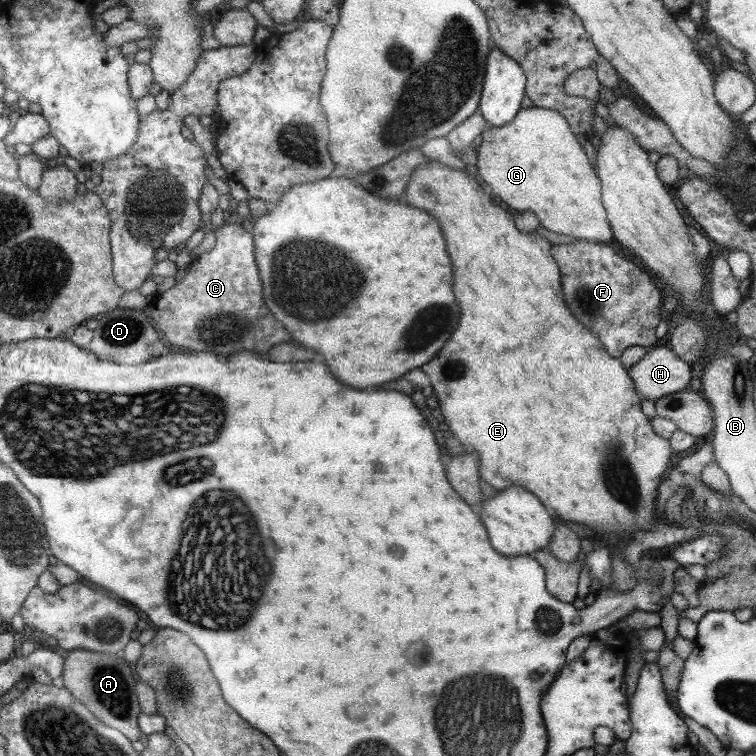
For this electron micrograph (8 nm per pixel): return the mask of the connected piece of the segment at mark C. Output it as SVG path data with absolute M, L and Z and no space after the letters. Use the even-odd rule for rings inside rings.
M237 223L216 228L215 236L214 248L191 261L184 280L162 294L157 293L146 310L172 346L188 348L192 352L210 348L222 356L242 350L268 352L274 344L288 340L290 334L262 300L262 284L254 260L255 238ZM232 332L236 336L246 334L258 338L230 338Z

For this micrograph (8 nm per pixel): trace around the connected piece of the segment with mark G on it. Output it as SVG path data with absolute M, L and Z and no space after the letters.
M528 107L519 110L519 114L511 123L506 123L504 126L487 126L487 129L481 134L478 141L477 163L474 167L474 172L480 176L485 186L488 186L492 194L496 195L502 203L505 203L514 212L530 211L536 214L541 225L558 234L570 235L573 239L581 239L586 241L594 241L595 243L607 243L615 237L614 229L611 227L611 221L606 218L606 206L602 206L603 200L600 200L600 180L596 176L594 166L590 164L590 158L586 156L584 148L580 146L580 142L576 140L576 136L572 132L570 122L567 118L558 111L549 108Z

